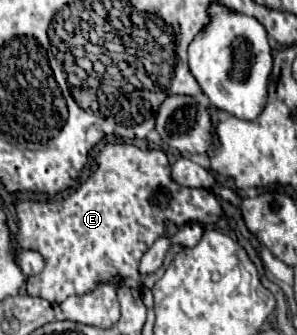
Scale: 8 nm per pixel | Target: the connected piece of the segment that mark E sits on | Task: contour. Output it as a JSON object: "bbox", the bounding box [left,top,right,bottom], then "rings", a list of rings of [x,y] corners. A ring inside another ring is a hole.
{"bbox":[17,143,223,303],"rings":[[[121,143],[121,145],[105,145],[105,149],[97,155],[95,173],[85,183],[81,183],[79,189],[71,191],[67,199],[33,201],[33,203],[19,201],[17,215],[19,215],[19,231],[17,231],[19,245],[23,249],[37,251],[45,261],[45,267],[39,275],[27,277],[27,293],[33,297],[47,299],[49,303],[61,303],[71,295],[83,295],[93,291],[97,283],[115,283],[115,279],[119,279],[119,285],[127,285],[135,289],[153,287],[159,273],[141,275],[139,261],[147,253],[147,249],[155,243],[155,239],[165,235],[167,225],[177,225],[187,221],[213,225],[221,219],[223,207],[211,191],[189,189],[171,181],[171,167],[161,149],[141,151],[135,145]],[[161,187],[167,187],[169,193],[173,195],[171,203],[167,207],[149,205],[149,197]]]}

